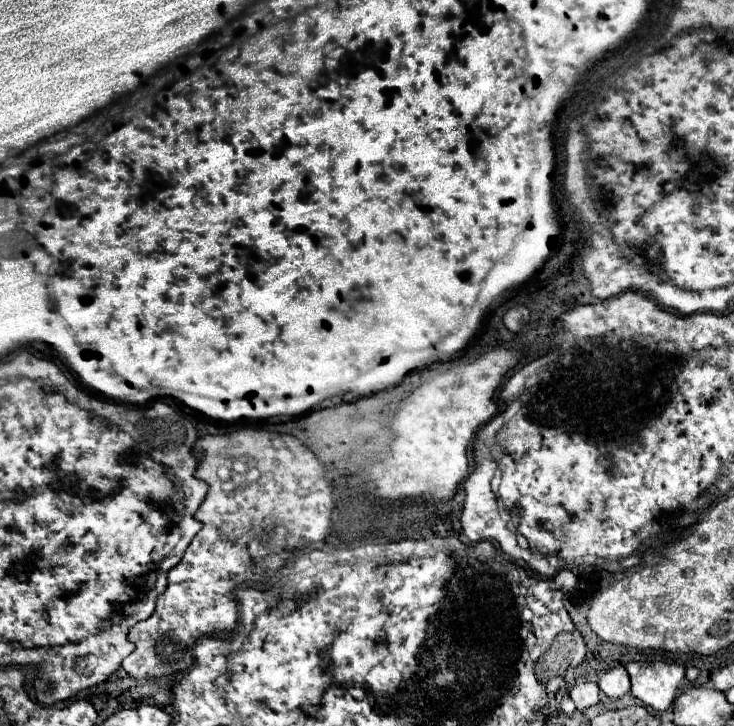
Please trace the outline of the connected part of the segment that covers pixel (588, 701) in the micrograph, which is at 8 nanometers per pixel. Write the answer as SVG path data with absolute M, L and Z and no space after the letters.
M578 683L570 691L570 699L574 701L574 705L578 709L586 709L586 707L596 705L600 701L598 695L600 695L600 689L596 683Z

